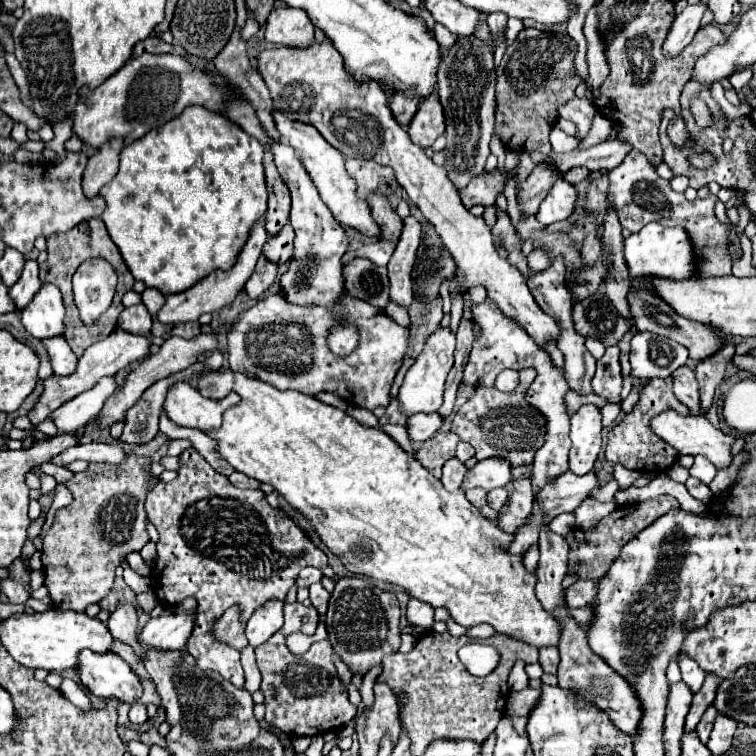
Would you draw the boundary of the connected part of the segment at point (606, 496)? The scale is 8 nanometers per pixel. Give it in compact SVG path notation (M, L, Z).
M612 480L612 482L608 482L608 484L600 484L600 486L592 492L592 498L610 502L610 500L614 500L614 494L616 494L616 480Z

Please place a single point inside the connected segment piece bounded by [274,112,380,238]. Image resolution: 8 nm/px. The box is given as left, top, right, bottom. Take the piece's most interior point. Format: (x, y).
(325, 165)

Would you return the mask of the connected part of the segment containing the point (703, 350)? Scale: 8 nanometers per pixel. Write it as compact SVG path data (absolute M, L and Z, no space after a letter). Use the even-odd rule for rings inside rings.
M640 288L640 290L630 290L628 292L628 304L630 304L630 312L636 320L636 328L640 332L654 332L660 336L666 336L678 344L682 344L684 348L688 348L690 358L692 360L706 360L706 356L714 356L714 352L718 352L718 348L722 348L722 338L714 336L714 330L706 328L700 322L692 322L684 316L678 316L666 302L662 302L658 296L654 296L648 288Z

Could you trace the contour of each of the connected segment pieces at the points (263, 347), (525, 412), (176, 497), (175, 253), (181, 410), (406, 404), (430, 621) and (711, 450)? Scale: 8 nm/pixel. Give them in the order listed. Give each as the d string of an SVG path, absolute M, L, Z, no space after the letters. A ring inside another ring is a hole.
M270 294L250 310L240 312L228 328L230 370L264 380L278 390L292 388L310 396L316 396L320 390L334 392L366 410L388 406L390 386L404 362L406 350L406 328L398 326L390 316L372 304L348 294L342 296L336 310L326 310L322 306L296 306L282 294ZM334 312L346 312L344 320L354 324L360 332L358 348L346 358L334 356L326 346L326 336L338 320Z
M526 368L520 372L520 384L514 392L498 392L496 388L478 388L472 398L456 412L452 418L450 430L458 434L464 442L472 444L476 450L476 460L486 458L502 458L510 460L510 466L526 466L532 462L534 452L544 444L546 436L546 420L542 414L526 402L526 390L532 384L536 372L534 368Z
M188 448L182 456L182 466L178 470L178 478L168 484L158 484L148 492L146 498L146 512L150 522L160 532L160 540L156 544L158 558L154 568L154 590L160 602L168 606L180 604L186 596L194 596L198 600L198 620L196 628L188 640L188 652L196 658L202 670L216 670L234 686L244 688L244 672L242 666L226 666L230 658L228 644L218 642L212 636L214 620L222 616L232 604L242 608L242 620L246 622L256 608L272 598L286 598L286 592L298 578L298 572L306 566L314 566L324 570L328 566L326 554L316 548L310 538L284 514L280 508L272 508L264 492L260 490L240 490L234 488L226 476L212 470L212 466L194 450Z
M188 106L182 116L166 122L164 126L158 128L158 132L152 130L146 136L142 136L140 140L134 140L132 144L126 144L124 150L120 152L120 170L118 170L118 174L112 178L112 182L108 182L100 190L100 194L106 200L106 210L102 212L102 220L108 228L108 234L112 238L112 242L118 246L130 274L134 276L134 280L142 280L146 284L146 288L156 288L162 294L178 294L178 292L194 286L194 282L206 278L214 270L230 270L236 264L238 254L240 254L242 246L246 244L246 240L250 236L250 228L254 226L254 222L262 220L264 214L266 214L268 192L266 192L262 156L264 156L264 148L256 138L248 136L238 124L234 124L226 116L210 112L204 106Z
M178 382L170 386L170 392L164 401L164 408L170 420L178 426L210 430L218 428L222 422L222 412L238 404L238 396L228 394L224 400L208 400L188 382Z
M438 328L434 334L428 336L422 354L416 358L410 372L406 372L404 384L400 388L400 394L398 394L400 412L404 412L406 416L414 416L418 412L432 414L432 412L440 410L444 382L446 382L446 376L454 364L454 348L456 348L456 338L448 328Z
M409 598L406 617L410 624L425 630L431 629L435 622L434 608L430 604L415 598Z
M666 410L666 412L662 412L662 414L658 414L658 416L654 416L654 418L650 420L650 428L652 428L652 432L654 432L656 436L660 436L666 444L670 444L674 450L678 450L680 456L684 456L684 454L688 454L688 456L698 456L698 454L702 454L702 456L706 456L710 462L714 462L716 468L726 468L726 466L730 464L730 460L732 460L732 458L730 458L730 446L732 446L734 438L728 436L728 434L724 434L722 430L714 428L714 426L712 426L706 418L702 418L702 416L692 416L692 414L680 416L680 414L674 412L674 410Z

